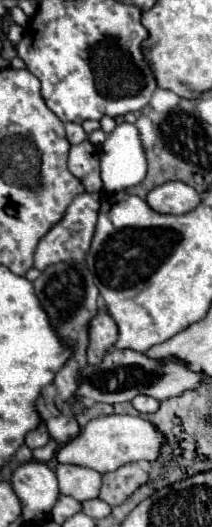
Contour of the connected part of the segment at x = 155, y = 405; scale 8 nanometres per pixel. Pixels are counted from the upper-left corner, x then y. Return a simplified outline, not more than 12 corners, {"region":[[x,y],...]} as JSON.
{"region":[[136,396],[132,406],[142,414],[152,414],[160,402],[150,396]]}

